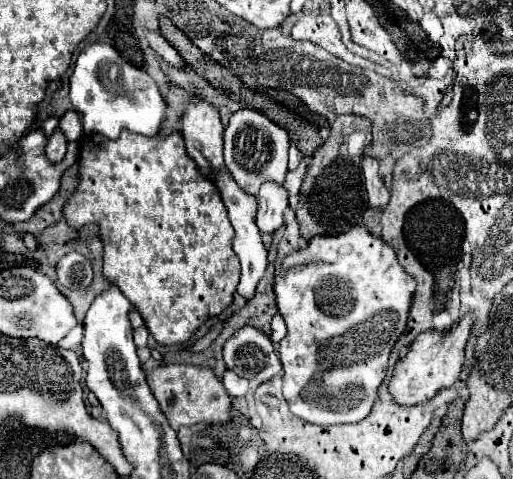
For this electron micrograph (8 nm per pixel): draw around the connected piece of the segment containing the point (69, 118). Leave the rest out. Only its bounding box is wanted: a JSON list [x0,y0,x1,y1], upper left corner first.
[59,110,83,142]

